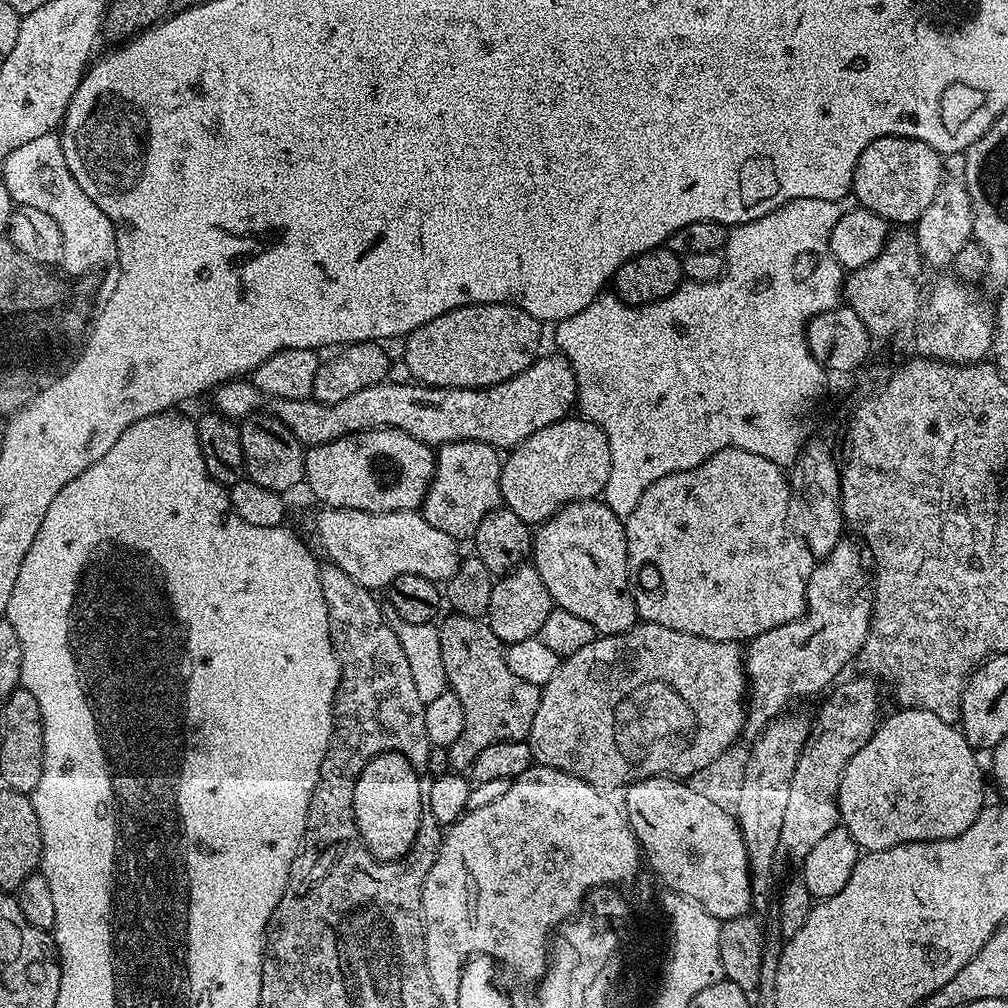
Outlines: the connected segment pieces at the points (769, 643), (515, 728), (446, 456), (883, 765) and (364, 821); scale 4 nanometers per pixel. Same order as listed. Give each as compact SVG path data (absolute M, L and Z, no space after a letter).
M841 538L813 567L808 583L808 606L803 614L794 622L786 622L786 626L774 626L774 630L766 630L766 634L747 641L744 670L749 733L763 732L771 720L785 715L795 700L819 697L837 679L835 676L859 657L872 621L870 576L864 573L862 552L861 556L848 538Z
M448 614L442 620L438 624L442 666L446 670L448 688L458 694L458 702L462 702L462 710L466 710L466 726L462 726L462 735L447 748L448 766L451 771L464 774L486 746L527 737L534 714L538 714L540 688L530 682L522 682L522 678L510 671L504 657L505 645L500 643L492 627L483 619Z
M459 440L439 445L432 484L424 495L422 515L430 526L450 534L457 542L472 538L478 524L501 503L500 466L502 456L497 449L481 440Z
M901 707L896 711L900 712L894 713L893 716L886 717L887 715L885 715L883 717L882 723L870 738L870 742L866 742L866 746L862 746L862 750L858 750L858 754L854 754L854 758L850 758L850 762L842 774L842 782L838 790L840 824L850 833L856 845L864 852L881 852L882 850L890 850L899 844L922 842L923 840L949 840L965 832L976 821L978 814L986 807L986 799L984 800L986 776L978 770L974 749L966 742L966 738L959 727L956 724L942 722L942 718L938 718L938 714L927 712L921 708Z
M397 752L376 755L359 775L354 788L355 822L360 837L376 860L400 860L412 849L424 811L424 784L419 776L413 764Z

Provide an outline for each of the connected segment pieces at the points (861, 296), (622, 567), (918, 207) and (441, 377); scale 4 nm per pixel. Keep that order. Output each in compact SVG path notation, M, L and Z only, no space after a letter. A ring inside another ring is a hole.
M896 230L874 262L847 273L842 296L877 341L896 340L898 347L912 352L908 354L950 364L983 361L991 353L992 335L996 332L993 305L987 304L971 283L952 274L934 281L928 292L924 272L926 265L915 231Z
M603 499L579 500L560 509L535 529L532 537L530 560L538 570L555 607L586 618L601 636L613 636L630 630L638 622L632 587L628 585L628 547L624 520L616 516Z
M883 136L862 150L854 170L851 195L856 196L859 207L869 208L893 225L915 225L940 189L940 160L941 153L926 146L926 142L905 136Z
M467 304L409 332L403 341L404 364L413 381L429 388L491 388L522 374L538 359L540 328L541 321L512 304Z

